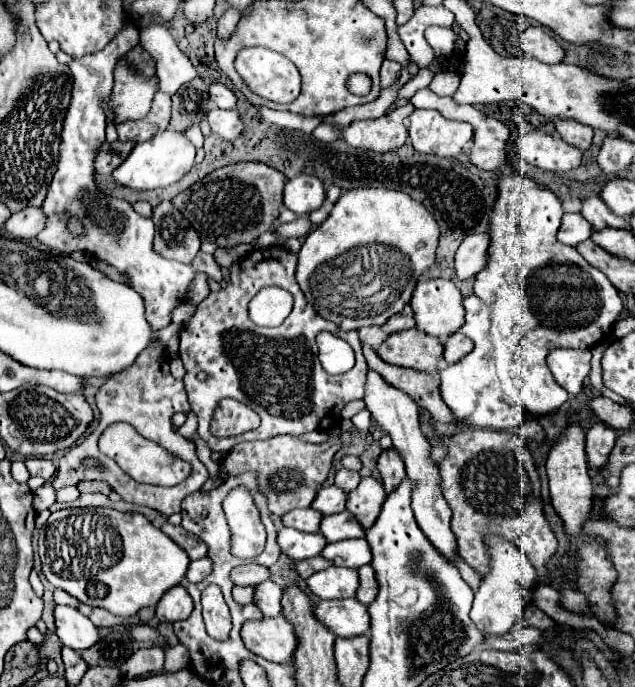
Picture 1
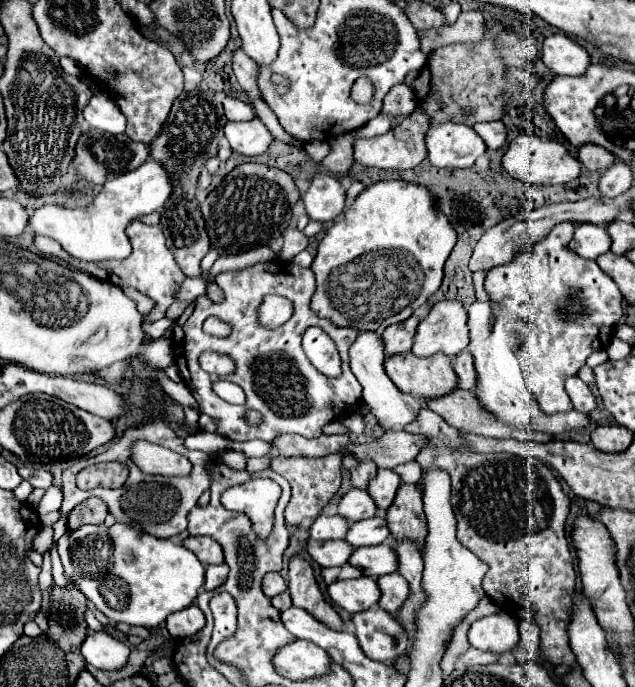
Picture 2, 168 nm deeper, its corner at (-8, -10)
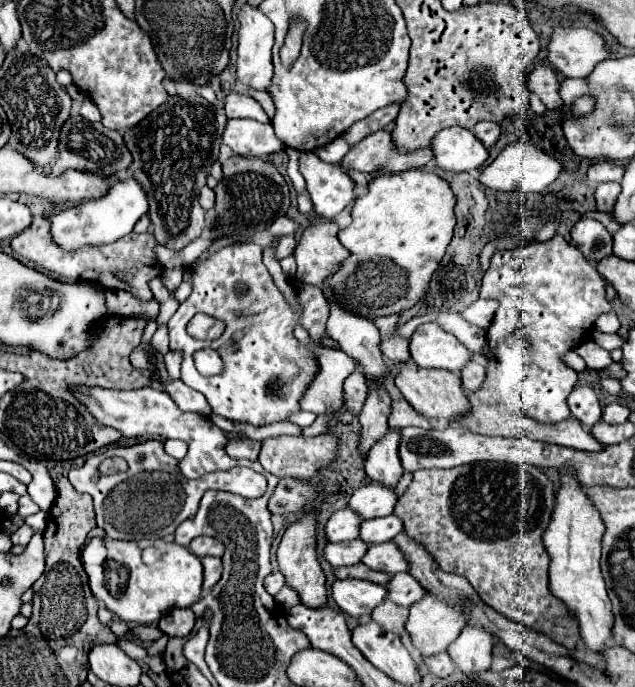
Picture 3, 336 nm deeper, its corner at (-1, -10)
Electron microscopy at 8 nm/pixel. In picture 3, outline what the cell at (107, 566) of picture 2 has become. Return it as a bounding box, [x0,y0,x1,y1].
[81,538,203,636]

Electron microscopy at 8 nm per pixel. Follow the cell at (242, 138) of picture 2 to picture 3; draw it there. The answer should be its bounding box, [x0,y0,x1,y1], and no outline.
[223,118,283,156]

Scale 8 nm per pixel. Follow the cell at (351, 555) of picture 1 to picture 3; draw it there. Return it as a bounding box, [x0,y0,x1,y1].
[361,542,409,574]

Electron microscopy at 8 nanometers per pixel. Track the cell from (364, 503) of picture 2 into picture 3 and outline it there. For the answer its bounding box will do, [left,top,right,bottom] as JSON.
[349,482,399,518]

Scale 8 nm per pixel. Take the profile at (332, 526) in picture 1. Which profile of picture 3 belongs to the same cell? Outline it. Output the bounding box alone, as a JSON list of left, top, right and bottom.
[359,516,405,542]

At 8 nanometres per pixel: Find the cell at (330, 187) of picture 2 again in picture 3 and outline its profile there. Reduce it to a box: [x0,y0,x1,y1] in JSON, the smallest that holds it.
[299,152,355,220]

